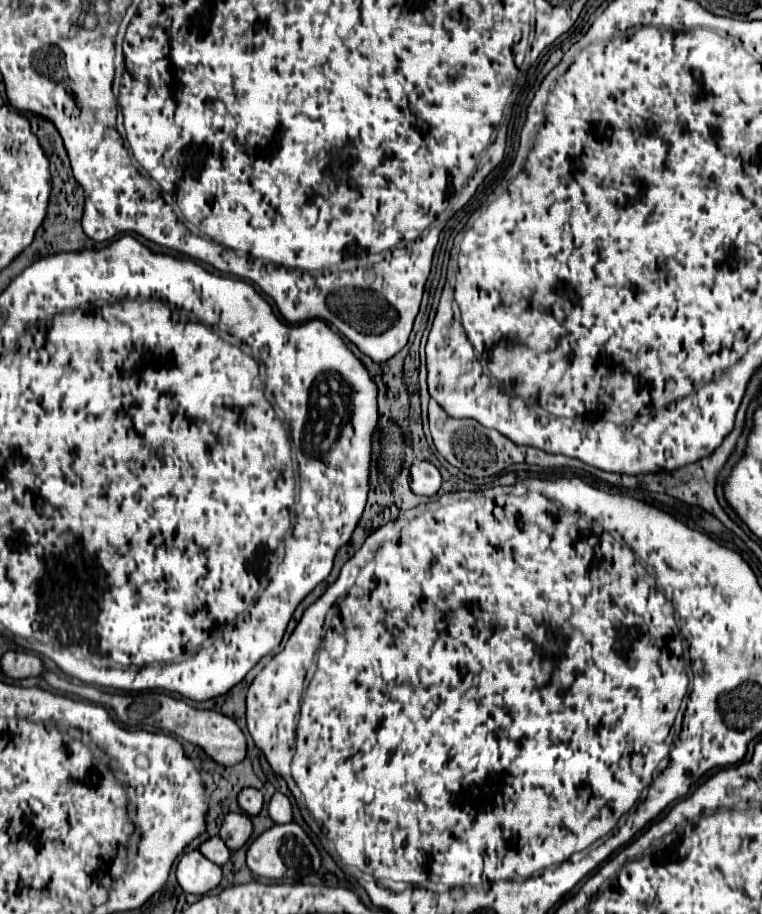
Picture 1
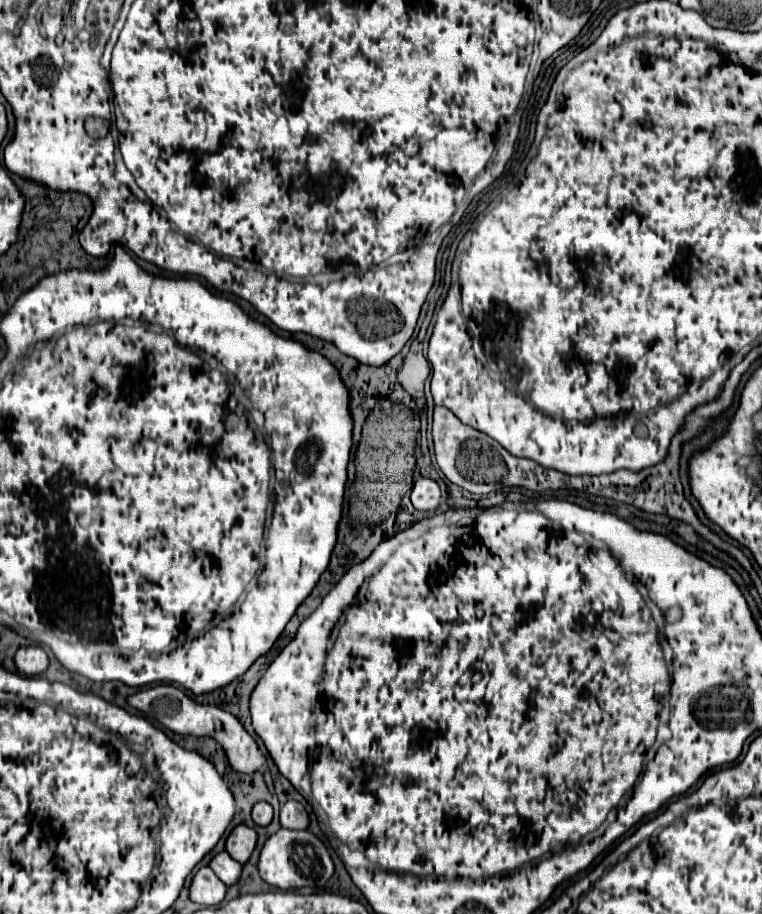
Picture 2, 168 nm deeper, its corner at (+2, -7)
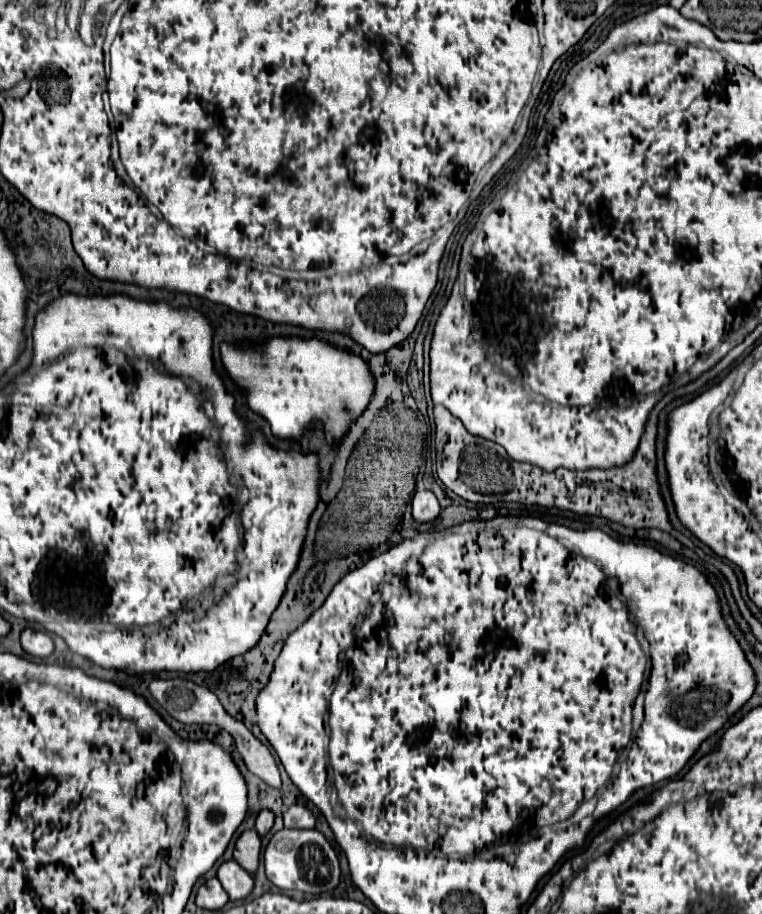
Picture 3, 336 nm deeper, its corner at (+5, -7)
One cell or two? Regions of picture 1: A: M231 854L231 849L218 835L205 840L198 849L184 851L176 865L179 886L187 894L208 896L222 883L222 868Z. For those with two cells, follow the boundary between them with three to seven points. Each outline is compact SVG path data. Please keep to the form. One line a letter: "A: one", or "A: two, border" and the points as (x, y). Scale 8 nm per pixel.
A: two, border (198, 849), (208, 860), (222, 867)

